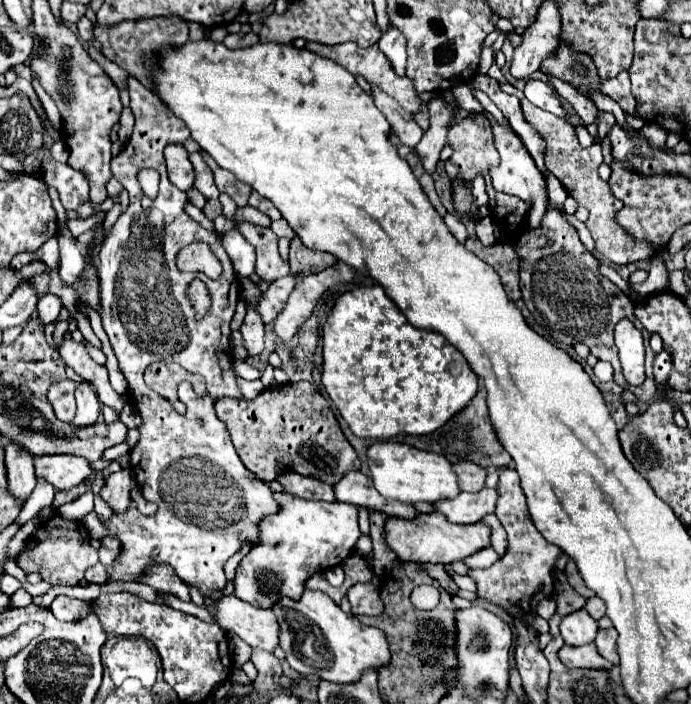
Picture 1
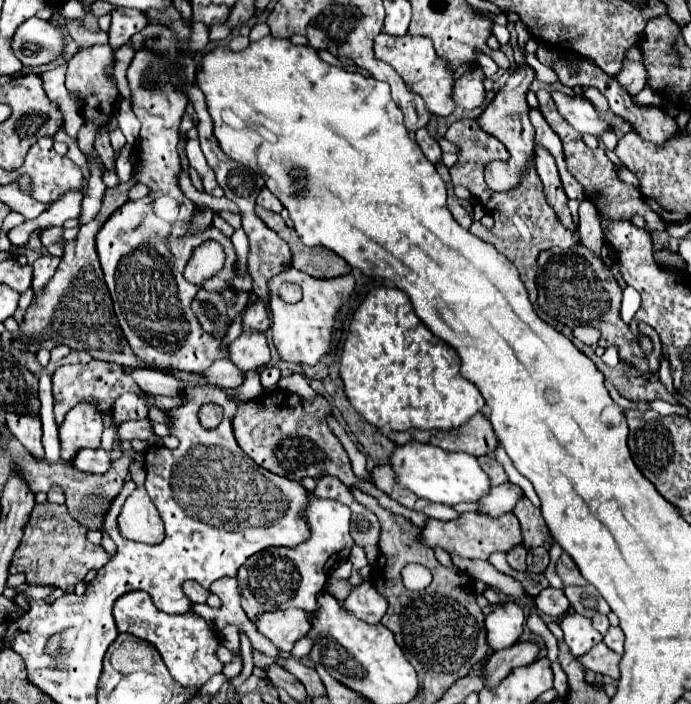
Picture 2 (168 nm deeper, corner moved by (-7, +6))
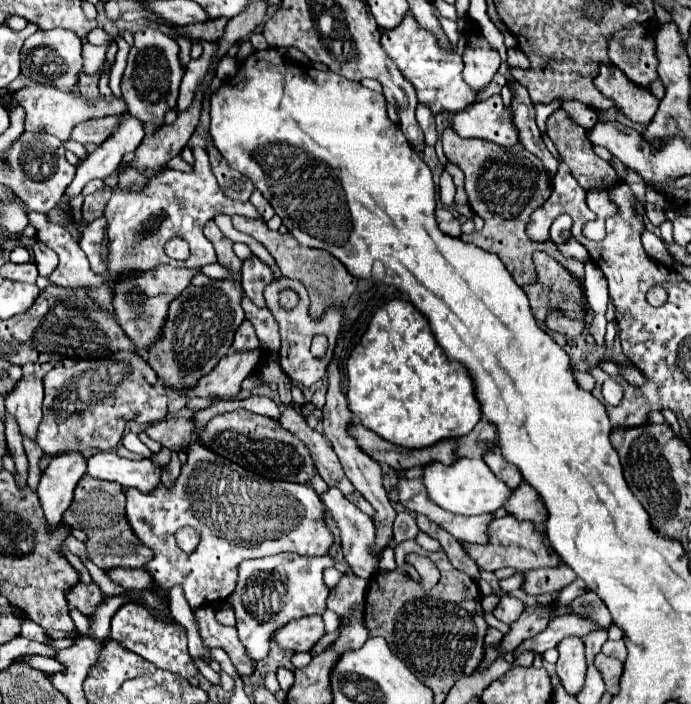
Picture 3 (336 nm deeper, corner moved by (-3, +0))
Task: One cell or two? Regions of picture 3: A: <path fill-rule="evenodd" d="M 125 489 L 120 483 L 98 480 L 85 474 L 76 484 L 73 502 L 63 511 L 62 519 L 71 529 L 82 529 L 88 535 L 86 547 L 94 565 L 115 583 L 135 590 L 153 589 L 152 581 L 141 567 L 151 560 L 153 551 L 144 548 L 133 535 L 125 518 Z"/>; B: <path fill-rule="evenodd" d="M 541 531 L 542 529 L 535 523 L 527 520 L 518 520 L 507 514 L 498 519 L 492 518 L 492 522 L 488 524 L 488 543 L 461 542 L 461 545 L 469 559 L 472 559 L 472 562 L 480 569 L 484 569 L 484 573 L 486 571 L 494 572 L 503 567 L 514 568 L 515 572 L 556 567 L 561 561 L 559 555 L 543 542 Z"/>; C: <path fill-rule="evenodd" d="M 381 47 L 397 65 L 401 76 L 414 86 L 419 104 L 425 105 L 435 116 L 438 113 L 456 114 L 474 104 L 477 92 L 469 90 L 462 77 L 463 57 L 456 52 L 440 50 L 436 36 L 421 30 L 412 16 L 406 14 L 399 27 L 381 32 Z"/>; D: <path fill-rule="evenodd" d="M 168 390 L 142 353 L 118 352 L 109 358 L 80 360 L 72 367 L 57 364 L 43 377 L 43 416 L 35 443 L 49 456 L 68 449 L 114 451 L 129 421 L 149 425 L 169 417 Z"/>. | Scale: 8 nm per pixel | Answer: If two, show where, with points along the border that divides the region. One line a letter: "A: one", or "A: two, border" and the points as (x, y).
A: two, border (140, 568), (111, 566), (103, 570)
B: one
C: one
D: one

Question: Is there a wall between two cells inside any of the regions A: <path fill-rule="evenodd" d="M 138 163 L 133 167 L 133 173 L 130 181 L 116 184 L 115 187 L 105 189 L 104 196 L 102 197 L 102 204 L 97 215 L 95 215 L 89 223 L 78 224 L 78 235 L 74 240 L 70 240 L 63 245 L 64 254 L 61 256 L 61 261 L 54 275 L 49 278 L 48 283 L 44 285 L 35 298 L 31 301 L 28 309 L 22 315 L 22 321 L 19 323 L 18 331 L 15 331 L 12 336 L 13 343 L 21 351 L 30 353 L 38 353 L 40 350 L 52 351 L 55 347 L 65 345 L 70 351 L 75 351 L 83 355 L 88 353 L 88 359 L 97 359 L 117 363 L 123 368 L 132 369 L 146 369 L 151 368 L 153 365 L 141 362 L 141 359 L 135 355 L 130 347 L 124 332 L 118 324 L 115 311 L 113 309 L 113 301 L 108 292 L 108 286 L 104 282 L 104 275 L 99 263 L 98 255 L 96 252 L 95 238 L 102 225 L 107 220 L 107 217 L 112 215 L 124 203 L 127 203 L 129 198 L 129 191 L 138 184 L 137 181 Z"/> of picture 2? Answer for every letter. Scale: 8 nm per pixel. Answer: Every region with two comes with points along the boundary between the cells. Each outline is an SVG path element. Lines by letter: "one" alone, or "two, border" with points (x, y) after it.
A: one

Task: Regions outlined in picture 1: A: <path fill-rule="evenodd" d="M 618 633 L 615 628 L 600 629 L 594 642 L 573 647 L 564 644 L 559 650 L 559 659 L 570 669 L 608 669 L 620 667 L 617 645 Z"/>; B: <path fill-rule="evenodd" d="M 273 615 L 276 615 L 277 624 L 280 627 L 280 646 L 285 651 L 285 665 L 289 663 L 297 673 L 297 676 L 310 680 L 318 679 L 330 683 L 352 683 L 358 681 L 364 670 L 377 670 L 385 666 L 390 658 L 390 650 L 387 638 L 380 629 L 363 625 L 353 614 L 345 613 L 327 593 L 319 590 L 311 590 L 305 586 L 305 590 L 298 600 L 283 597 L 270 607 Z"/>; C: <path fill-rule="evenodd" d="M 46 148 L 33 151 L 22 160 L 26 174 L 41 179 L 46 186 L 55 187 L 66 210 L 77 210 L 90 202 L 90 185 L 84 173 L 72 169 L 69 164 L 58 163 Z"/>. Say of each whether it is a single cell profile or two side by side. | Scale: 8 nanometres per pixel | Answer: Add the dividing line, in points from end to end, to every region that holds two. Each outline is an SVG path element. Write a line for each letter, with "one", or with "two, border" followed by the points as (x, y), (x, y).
A: two, border (594, 641), (596, 650), (613, 666)
B: one
C: one

